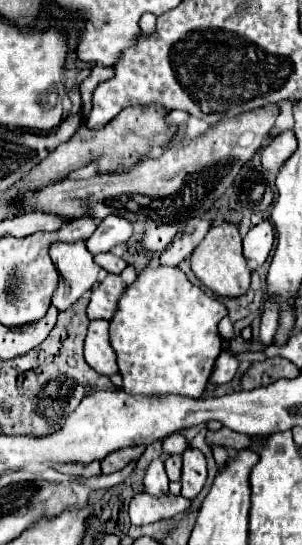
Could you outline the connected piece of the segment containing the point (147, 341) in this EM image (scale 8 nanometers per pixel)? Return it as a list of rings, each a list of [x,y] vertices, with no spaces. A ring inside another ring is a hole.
[[[147,265],[135,283],[121,293],[115,315],[109,321],[111,347],[117,353],[123,391],[149,397],[171,393],[201,397],[221,353],[217,325],[225,315],[227,307],[193,285],[179,267]]]

